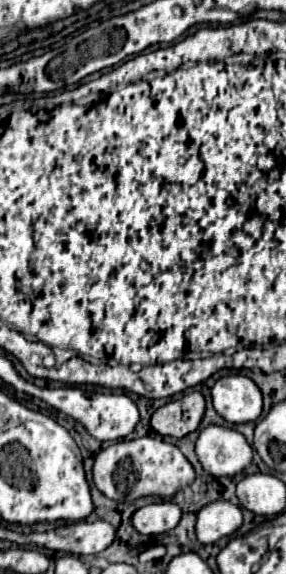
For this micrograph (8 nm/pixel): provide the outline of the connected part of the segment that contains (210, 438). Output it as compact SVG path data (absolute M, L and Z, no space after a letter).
M207 425L201 429L195 451L203 469L213 477L233 477L253 459L253 449L247 439L225 425Z

